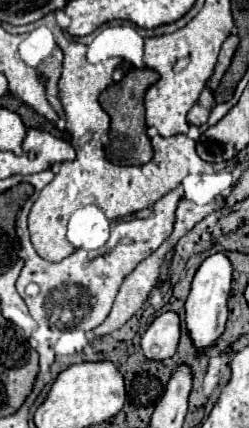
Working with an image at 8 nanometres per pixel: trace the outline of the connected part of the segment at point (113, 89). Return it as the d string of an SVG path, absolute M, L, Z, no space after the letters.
M132 68L122 82L118 84L110 84L102 94L100 94L100 106L108 112L108 116L112 118L110 124L110 132L108 132L108 140L110 144L106 144L106 158L114 164L120 166L140 166L152 160L152 146L150 146L150 138L146 134L146 122L144 122L144 94L150 86L154 86L158 82L158 72L148 70L148 68Z

